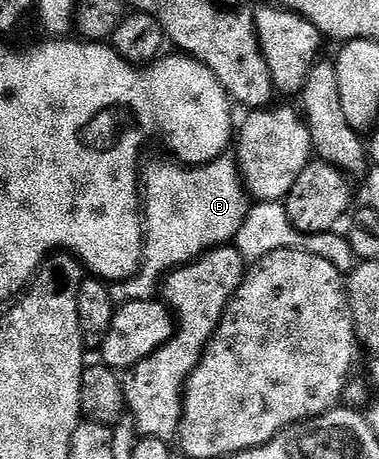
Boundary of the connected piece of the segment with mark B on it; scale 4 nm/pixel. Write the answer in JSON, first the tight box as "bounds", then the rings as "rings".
{"bounds":[111,158,250,302],"rings":[[[221,158],[213,164],[201,164],[193,168],[171,163],[152,164],[149,168],[147,165],[146,196],[152,201],[149,204],[147,201],[142,208],[146,217],[142,257],[146,270],[137,272],[130,280],[111,285],[112,296],[117,302],[149,299],[155,293],[152,292],[155,288],[157,291],[158,278],[165,275],[169,266],[187,264],[208,249],[235,237],[244,215],[248,213],[250,200],[242,187],[235,159]]]}

